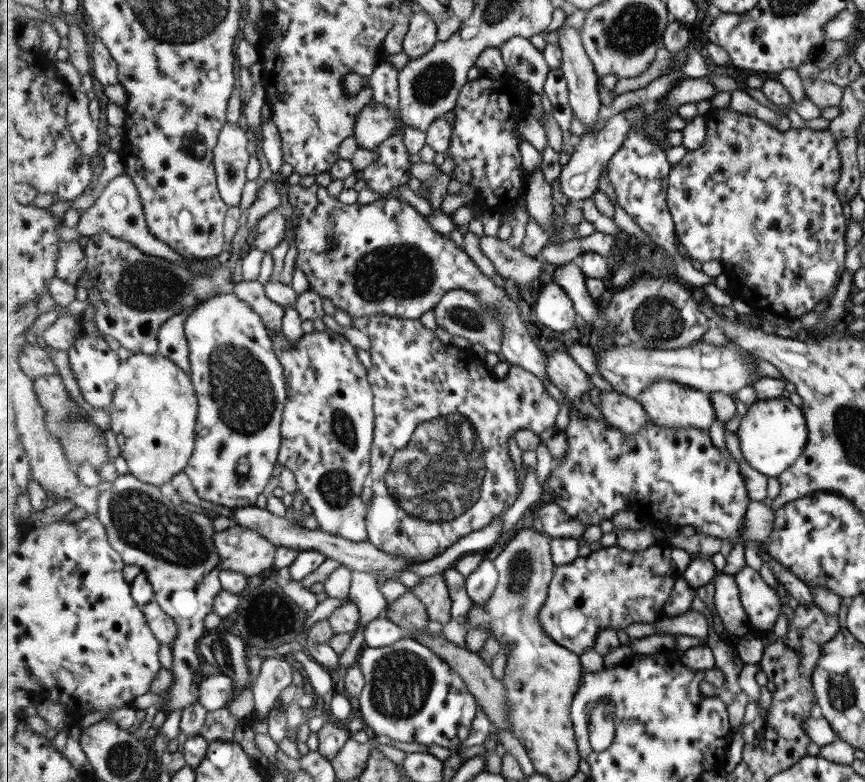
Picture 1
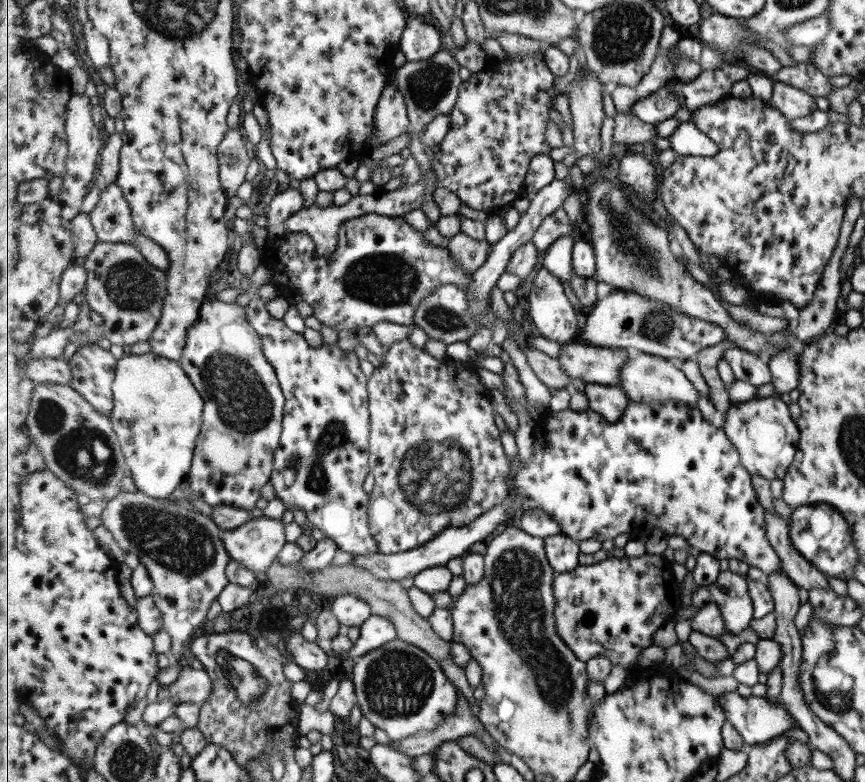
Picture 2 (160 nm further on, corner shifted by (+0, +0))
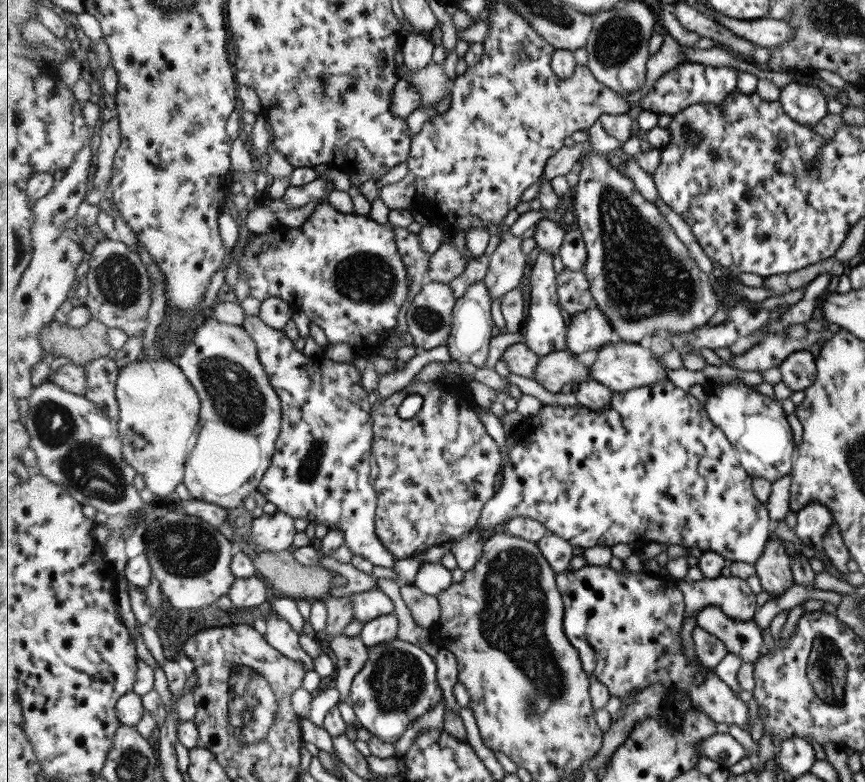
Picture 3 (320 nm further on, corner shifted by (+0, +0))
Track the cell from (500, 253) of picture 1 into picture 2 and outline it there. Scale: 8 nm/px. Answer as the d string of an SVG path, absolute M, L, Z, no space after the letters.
M461 232L448 240L446 248L451 251L461 269L475 273L487 262L493 246L488 240L475 240Z

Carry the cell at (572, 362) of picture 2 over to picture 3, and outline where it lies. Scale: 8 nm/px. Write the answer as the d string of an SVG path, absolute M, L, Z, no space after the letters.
M568 349L540 357L540 363L532 376L533 381L552 393L561 392L561 388L565 384L571 384L573 379L578 383L589 381L590 366L577 360Z

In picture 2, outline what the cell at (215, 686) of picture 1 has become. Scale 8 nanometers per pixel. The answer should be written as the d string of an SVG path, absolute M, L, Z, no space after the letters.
M183 668L179 679L169 688L159 689L158 698L155 702L163 703L169 697L175 697L183 703L205 704L215 692L213 679L203 670L195 668Z

